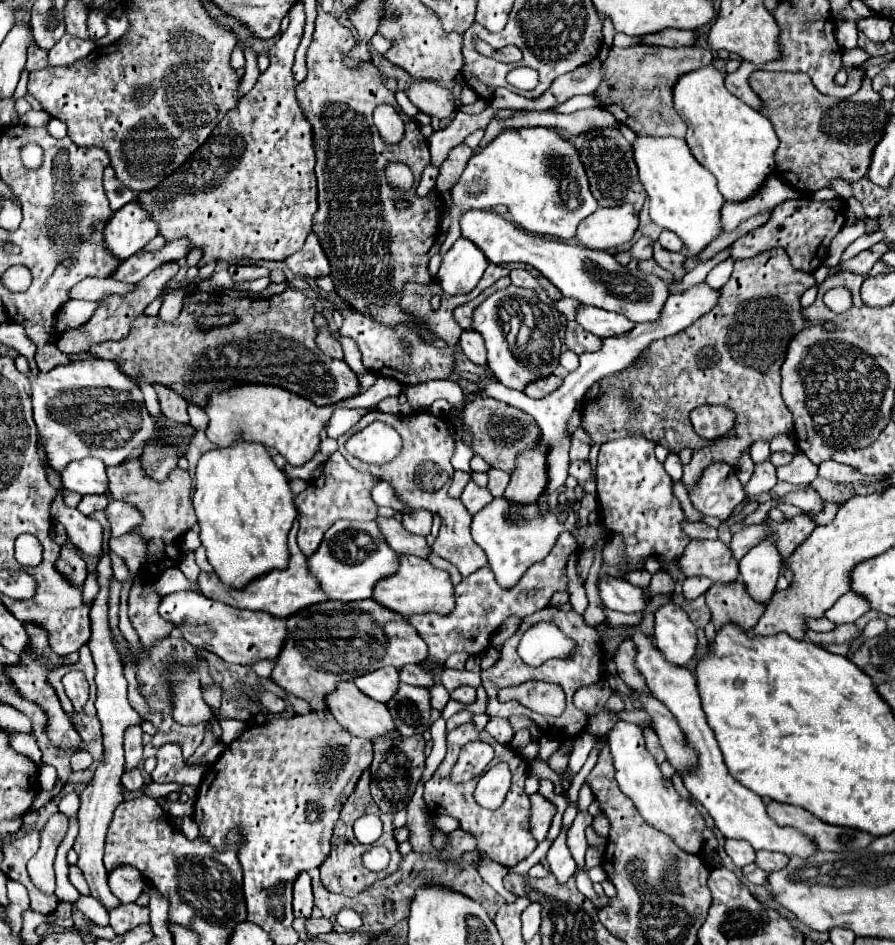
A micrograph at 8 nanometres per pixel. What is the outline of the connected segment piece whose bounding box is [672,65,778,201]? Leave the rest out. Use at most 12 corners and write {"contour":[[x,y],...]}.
{"contour":[[714,65],[678,77],[674,109],[726,201],[774,173],[770,121]]}

